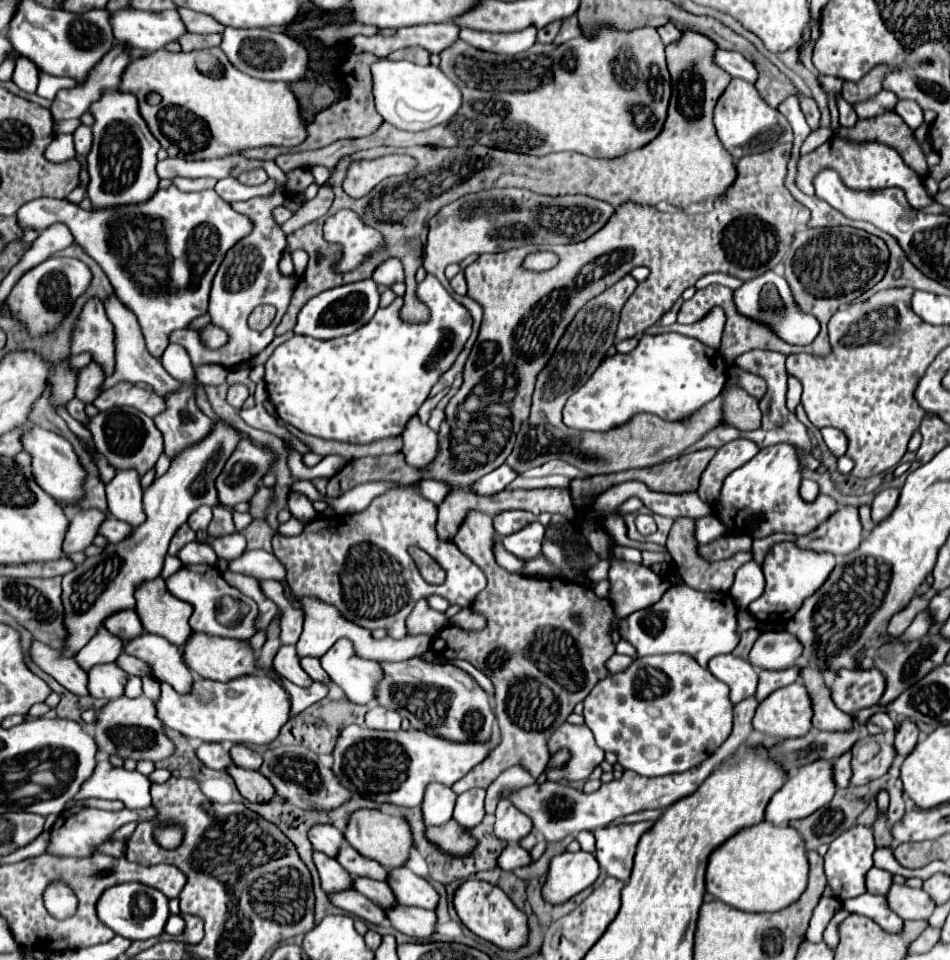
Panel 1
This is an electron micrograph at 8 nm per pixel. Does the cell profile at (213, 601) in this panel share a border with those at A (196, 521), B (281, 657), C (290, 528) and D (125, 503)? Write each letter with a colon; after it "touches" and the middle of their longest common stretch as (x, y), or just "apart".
A: apart
B: apart
C: apart
D: apart

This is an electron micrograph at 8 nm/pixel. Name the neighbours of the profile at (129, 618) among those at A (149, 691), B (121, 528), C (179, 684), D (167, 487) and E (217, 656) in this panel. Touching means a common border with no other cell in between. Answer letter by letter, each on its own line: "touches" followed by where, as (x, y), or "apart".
A: apart
B: apart
C: touches (133, 638)
D: touches (116, 613)
E: apart

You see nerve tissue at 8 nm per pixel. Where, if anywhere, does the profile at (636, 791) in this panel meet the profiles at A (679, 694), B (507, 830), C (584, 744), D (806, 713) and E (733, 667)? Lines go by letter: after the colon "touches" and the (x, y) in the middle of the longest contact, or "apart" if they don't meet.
A: touches (694, 765)
B: touches (520, 810)
C: touches (557, 780)
D: touches (753, 718)
E: touches (743, 700)

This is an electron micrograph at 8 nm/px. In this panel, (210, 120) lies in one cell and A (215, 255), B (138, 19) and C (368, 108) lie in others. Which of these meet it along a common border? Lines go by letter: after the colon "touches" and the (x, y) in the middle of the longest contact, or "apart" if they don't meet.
A: apart
B: touches (155, 51)
C: touches (278, 146)

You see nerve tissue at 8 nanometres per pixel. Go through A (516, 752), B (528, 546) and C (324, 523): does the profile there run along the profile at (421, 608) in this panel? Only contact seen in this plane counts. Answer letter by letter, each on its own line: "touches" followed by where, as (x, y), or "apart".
A: touches (441, 630)
B: apart
C: touches (410, 613)

